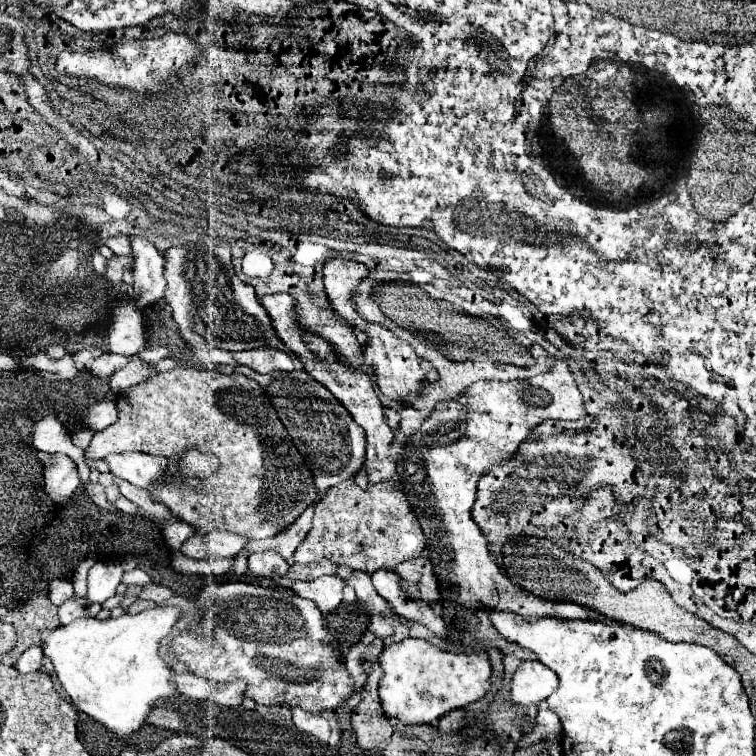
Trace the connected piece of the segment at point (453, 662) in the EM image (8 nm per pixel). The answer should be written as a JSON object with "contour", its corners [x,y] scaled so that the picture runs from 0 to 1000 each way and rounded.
{"contour":[[[536,844],[533,849],[517,852],[504,862],[501,876],[509,889],[501,902],[507,939],[517,950],[528,950],[533,958],[549,960],[575,955],[589,942],[639,923],[649,907],[649,878],[642,865],[597,865],[562,847]]]}

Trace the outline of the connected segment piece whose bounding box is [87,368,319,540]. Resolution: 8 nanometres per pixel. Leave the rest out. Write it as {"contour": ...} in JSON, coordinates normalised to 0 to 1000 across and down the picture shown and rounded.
{"contour":[[[231,487],[216,492],[194,505],[173,511],[155,526],[157,556],[144,566],[128,571],[115,590],[118,608],[136,608],[149,598],[187,595],[205,603],[218,603],[231,611],[250,593],[266,595],[269,601],[284,601],[290,608],[290,622],[279,632],[242,630],[234,622],[218,627],[210,638],[200,640],[194,648],[205,661],[216,664],[229,683],[253,693],[263,706],[276,704],[306,704],[327,714],[345,714],[369,706],[374,698],[385,696],[398,677],[419,661],[417,638],[411,635],[411,622],[406,611],[390,593],[377,563],[366,553],[364,540],[348,521],[345,511],[319,492],[292,495],[284,489],[261,487]]]}

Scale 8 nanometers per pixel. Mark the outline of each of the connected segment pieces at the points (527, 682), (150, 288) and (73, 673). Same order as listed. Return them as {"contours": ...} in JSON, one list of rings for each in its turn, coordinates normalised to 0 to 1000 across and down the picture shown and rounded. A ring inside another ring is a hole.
{"contours":[[[[692,873],[676,897],[676,913],[668,926],[684,934],[713,931],[737,910],[737,894],[713,873]]],[[[173,315],[173,325],[176,325],[176,336],[179,336],[179,349],[176,349],[179,392],[176,392],[176,399],[184,407],[184,405],[202,402],[218,386],[216,339],[192,315]]],[[[208,802],[179,815],[163,812],[157,817],[142,820],[107,817],[89,828],[73,831],[70,836],[57,836],[57,865],[67,870],[83,913],[107,942],[136,958],[155,976],[171,976],[197,958],[197,947],[210,934],[210,929],[224,929],[237,921],[237,913],[226,905],[231,886],[210,865],[210,849],[229,836],[229,828],[237,823],[239,812],[239,804],[234,802]]]]}

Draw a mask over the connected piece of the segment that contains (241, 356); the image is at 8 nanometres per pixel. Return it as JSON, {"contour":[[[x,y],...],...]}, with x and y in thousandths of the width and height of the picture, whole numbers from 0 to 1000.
{"contour":[[[340,460],[340,463],[324,463],[324,466],[308,466],[308,476],[316,484],[327,484],[343,495],[356,495],[364,489],[388,492],[388,474],[382,466],[374,466],[369,460]]]}

